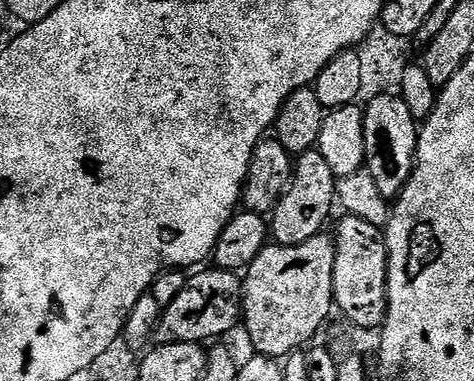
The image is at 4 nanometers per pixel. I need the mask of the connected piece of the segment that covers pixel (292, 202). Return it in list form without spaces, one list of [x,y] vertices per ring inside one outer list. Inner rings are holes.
[[[317,148],[306,150],[294,159],[291,185],[269,215],[270,237],[280,246],[305,244],[305,240],[313,240],[313,236],[324,233],[326,226],[323,225],[336,206],[337,179],[333,168],[329,168],[329,160],[325,160]]]

